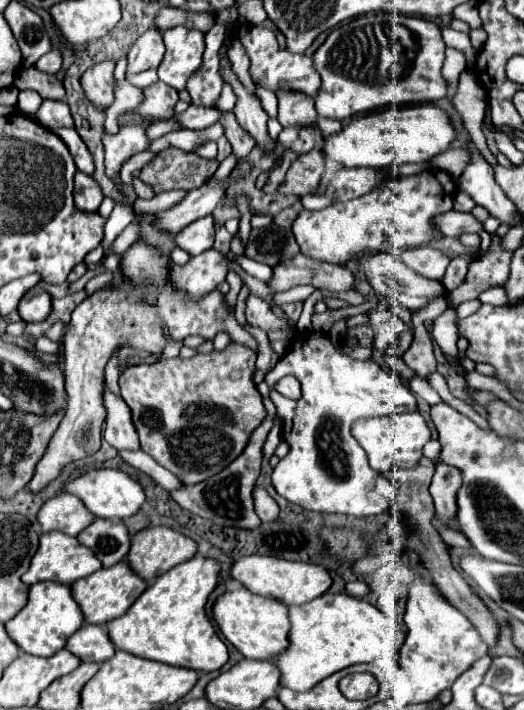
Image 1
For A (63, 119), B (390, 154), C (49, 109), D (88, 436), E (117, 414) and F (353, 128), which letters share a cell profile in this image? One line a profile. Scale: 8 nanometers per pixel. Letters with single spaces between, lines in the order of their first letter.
A C
B F
D
E

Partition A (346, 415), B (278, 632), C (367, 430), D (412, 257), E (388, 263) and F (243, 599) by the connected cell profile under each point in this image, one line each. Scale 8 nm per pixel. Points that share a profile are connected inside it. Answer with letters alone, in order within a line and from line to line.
A
B F
C
D
E

